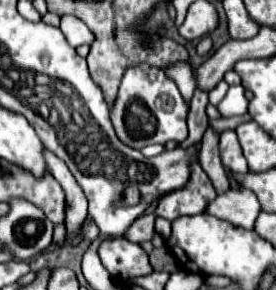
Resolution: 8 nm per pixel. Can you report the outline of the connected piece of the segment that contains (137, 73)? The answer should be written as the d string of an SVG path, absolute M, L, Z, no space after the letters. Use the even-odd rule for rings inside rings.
M139 64L139 66L133 66L133 68L129 68L125 72L125 76L121 80L121 86L119 86L117 100L115 100L113 108L111 108L111 120L113 120L113 126L117 130L118 138L124 144L133 146L133 148L143 148L147 144L165 144L169 140L183 142L187 138L187 112L189 112L189 104L181 96L177 84L161 68ZM131 102L139 102L139 104L147 106L149 112L155 116L157 124L155 124L155 132L151 136L135 140L128 134L125 125L125 114L127 114L127 108L129 108Z

